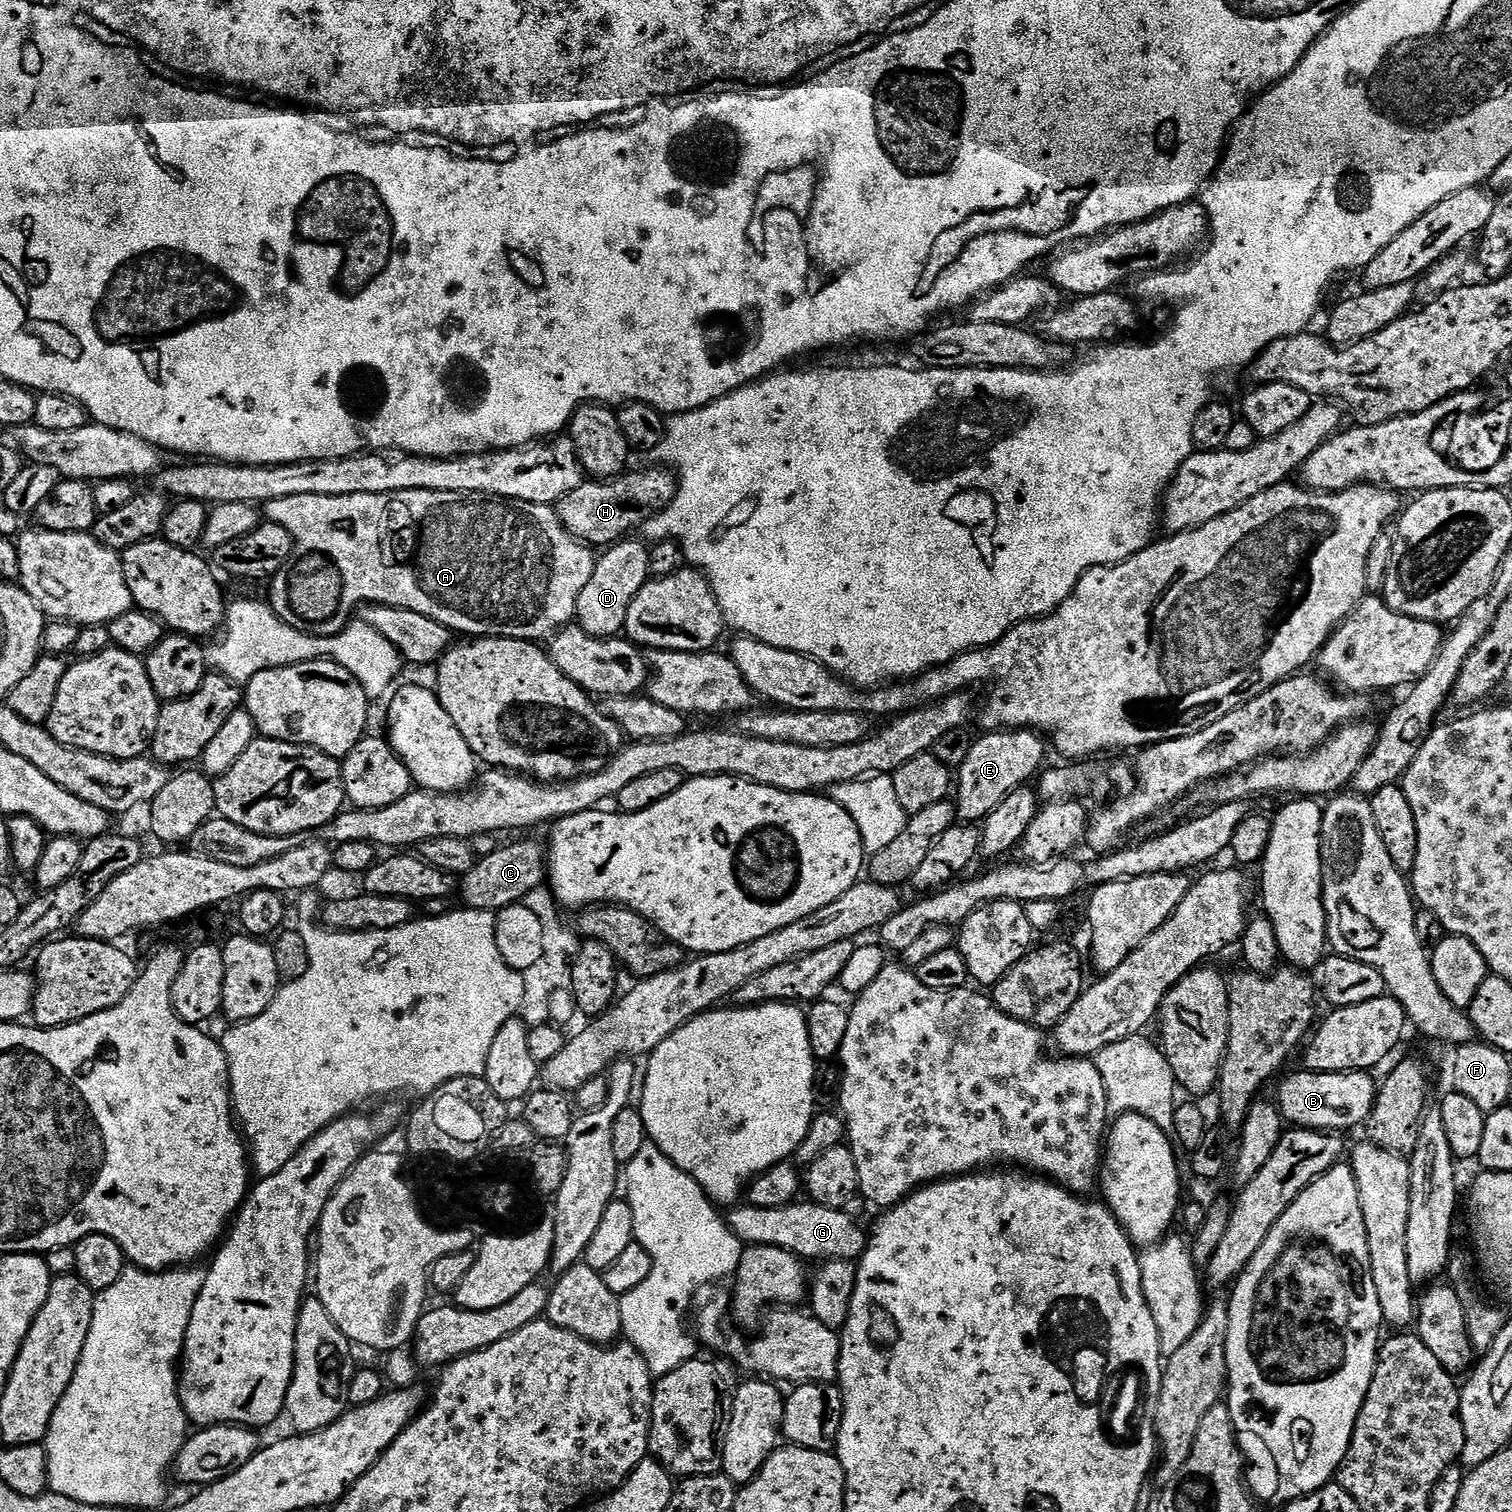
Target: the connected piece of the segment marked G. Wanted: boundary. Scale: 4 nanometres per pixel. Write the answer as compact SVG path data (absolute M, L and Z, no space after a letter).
M811 1202L787 1204L774 1210L762 1210L751 1206L736 1206L727 1213L728 1227L745 1246L761 1244L774 1246L811 1262L829 1260L859 1261L860 1255L868 1247L868 1236L862 1229L861 1221L846 1218L842 1208L827 1208Z

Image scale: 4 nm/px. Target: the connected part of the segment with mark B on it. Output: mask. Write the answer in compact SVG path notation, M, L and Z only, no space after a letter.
M1307 1070L1292 1072L1276 1088L1274 1103L1280 1109L1281 1116L1289 1125L1297 1129L1308 1129L1312 1132L1344 1134L1347 1128L1356 1128L1367 1121L1368 1115L1376 1101L1377 1081L1371 1080L1368 1072L1331 1072L1330 1074L1318 1074Z

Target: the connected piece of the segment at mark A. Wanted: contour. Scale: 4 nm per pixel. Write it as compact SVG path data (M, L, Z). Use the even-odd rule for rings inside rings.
M406 490L405 492L383 492L382 494L346 494L345 496L323 496L322 494L294 494L294 498L278 498L271 500L269 504L263 505L262 516L269 524L282 526L290 534L292 539L292 557L289 558L278 570L278 574L273 576L270 581L270 587L267 599L270 601L272 608L290 626L294 626L303 632L315 630L322 636L336 636L347 624L353 619L354 613L361 606L370 604L385 604L391 608L405 608L414 610L414 614L426 614L426 618L434 618L442 626L451 628L453 633L460 634L465 632L468 638L483 638L486 636L505 636L511 640L530 640L533 642L544 642L556 635L562 628L567 628L575 621L576 607L578 606L578 594L582 594L582 589L586 587L586 582L590 582L590 574L594 574L594 566L597 557L589 545L573 538L565 530L564 524L560 521L560 516L556 513L555 507L550 504L535 504L534 502L522 502L521 500L505 500L503 496L487 496L486 494L446 494L445 492L435 492L434 490Z

